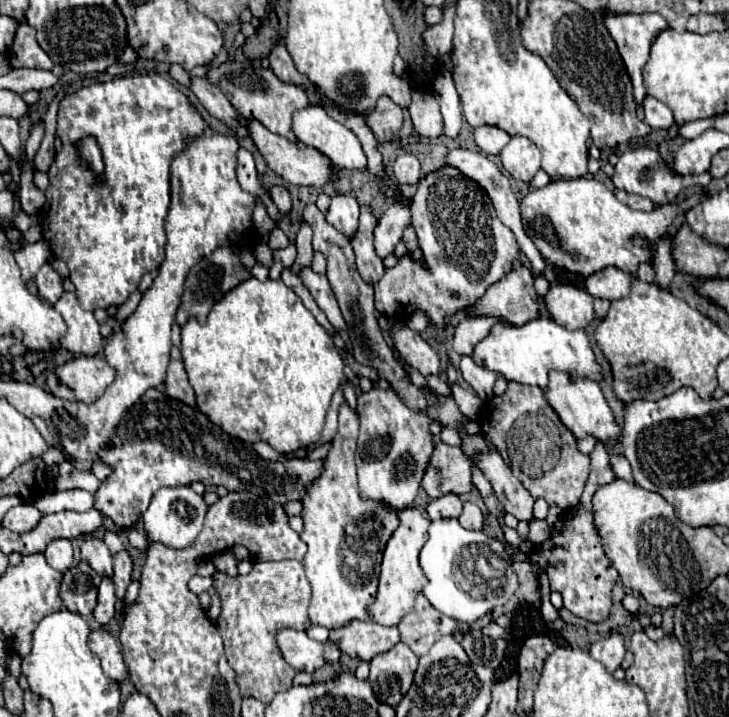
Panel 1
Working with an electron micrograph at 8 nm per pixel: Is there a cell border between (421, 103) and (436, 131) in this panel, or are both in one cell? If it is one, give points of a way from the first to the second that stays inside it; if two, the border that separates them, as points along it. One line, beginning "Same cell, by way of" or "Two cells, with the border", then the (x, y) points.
Same cell, by way of (430, 117)

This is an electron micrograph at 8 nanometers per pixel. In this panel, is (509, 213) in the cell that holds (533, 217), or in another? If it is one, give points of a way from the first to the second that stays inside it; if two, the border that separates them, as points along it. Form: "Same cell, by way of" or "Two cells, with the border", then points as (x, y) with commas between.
Two cells, with the border (519, 202), (525, 232), (532, 239), (536, 249), (544, 256), (547, 263)

